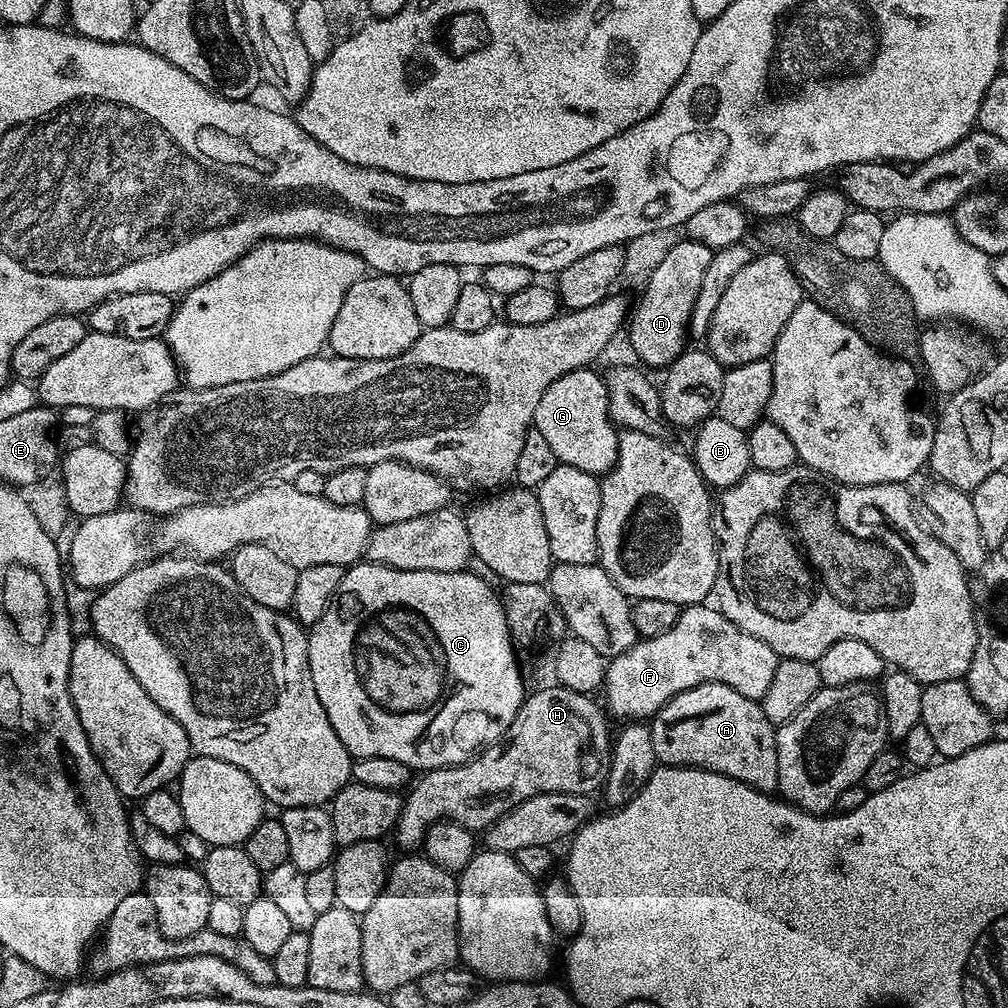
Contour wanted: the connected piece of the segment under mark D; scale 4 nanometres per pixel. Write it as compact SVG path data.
M680 238L662 259L662 262L656 266L650 274L649 280L644 284L643 290L645 291L633 318L631 315L626 336L628 332L630 346L633 352L646 364L645 367L661 366L661 368L666 368L680 356L681 352L685 351L686 343L684 344L684 339L689 339L690 336L688 330L690 314L694 310L694 301L698 299L698 290L702 290L702 277L706 275L713 254L713 249L705 241L704 244L700 240Z

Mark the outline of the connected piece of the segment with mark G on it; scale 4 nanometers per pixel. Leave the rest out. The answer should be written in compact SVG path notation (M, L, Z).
M591 367L579 368L550 382L550 386L542 394L542 402L538 402L534 427L546 437L546 443L554 449L559 463L578 466L578 470L586 470L592 476L600 478L616 465L620 432L608 414L608 386L605 377L592 371L596 370Z

